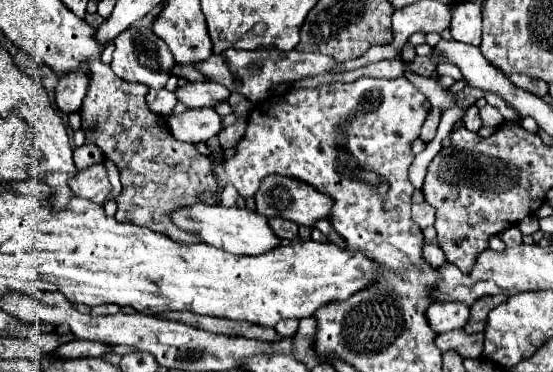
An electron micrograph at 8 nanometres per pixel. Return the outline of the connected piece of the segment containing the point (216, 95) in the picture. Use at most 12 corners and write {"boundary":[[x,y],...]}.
{"boundary":[[187,82],[175,90],[187,108],[215,106],[229,98],[223,84]]}

